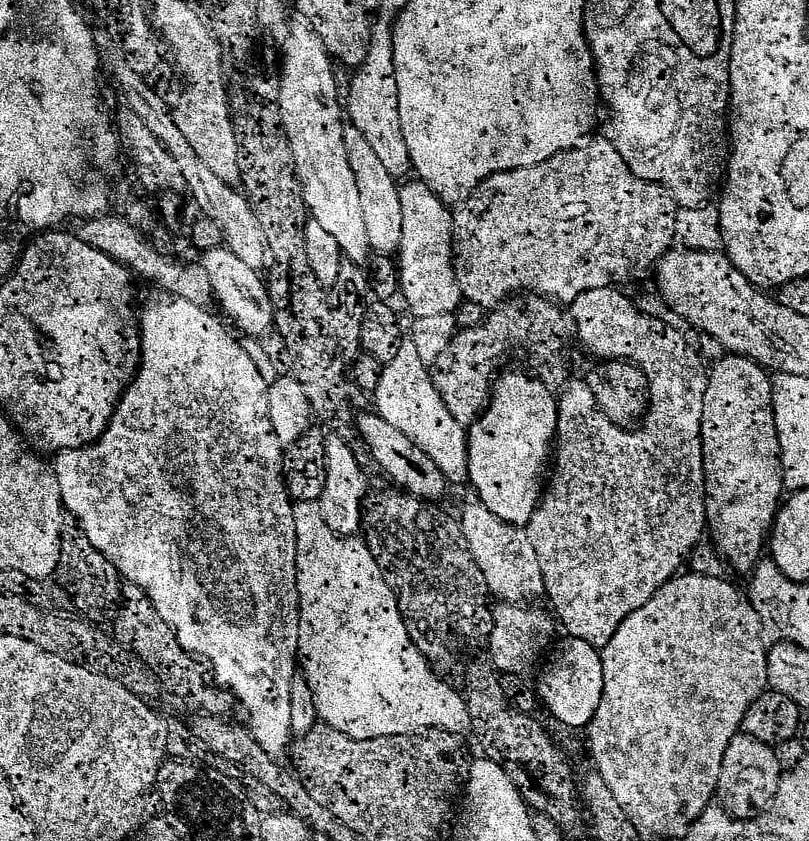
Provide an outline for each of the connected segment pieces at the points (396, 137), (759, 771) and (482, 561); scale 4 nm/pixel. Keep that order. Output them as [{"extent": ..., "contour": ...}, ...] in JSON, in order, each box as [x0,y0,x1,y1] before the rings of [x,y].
[{"extent":[346,62,412,178],"contour":[[[365,62],[355,69],[356,77],[352,85],[346,88],[346,116],[351,127],[357,128],[376,154],[381,158],[386,170],[395,178],[404,178],[412,172],[410,150],[406,146],[406,138],[402,138],[402,118],[398,114],[398,82],[396,69],[371,68]]]},{"extent":[716,732,784,818],"contour":[[[745,732],[737,733],[730,740],[726,754],[723,755],[716,795],[719,805],[725,811],[731,812],[737,818],[748,818],[753,815],[754,810],[771,803],[784,776],[784,769],[782,770],[782,764],[775,752],[777,751],[771,745],[758,742]]]},{"extent":[458,502,545,604],"contour":[[[479,502],[468,505],[462,514],[459,513],[458,519],[471,558],[485,578],[493,597],[498,596],[508,604],[524,604],[524,601],[545,593],[541,564],[534,551],[531,535],[523,527],[504,522]]]}]

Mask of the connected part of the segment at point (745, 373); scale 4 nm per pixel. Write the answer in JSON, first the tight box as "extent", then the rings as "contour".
{"extent":[698,354,782,570],"contour":[[[724,354],[707,373],[708,385],[704,404],[698,409],[700,444],[704,447],[704,498],[706,516],[710,521],[710,536],[716,539],[720,552],[740,568],[752,570],[761,563],[766,541],[772,531],[777,509],[782,504],[782,477],[776,438],[776,415],[772,409],[772,381],[764,368],[745,356]]]}

